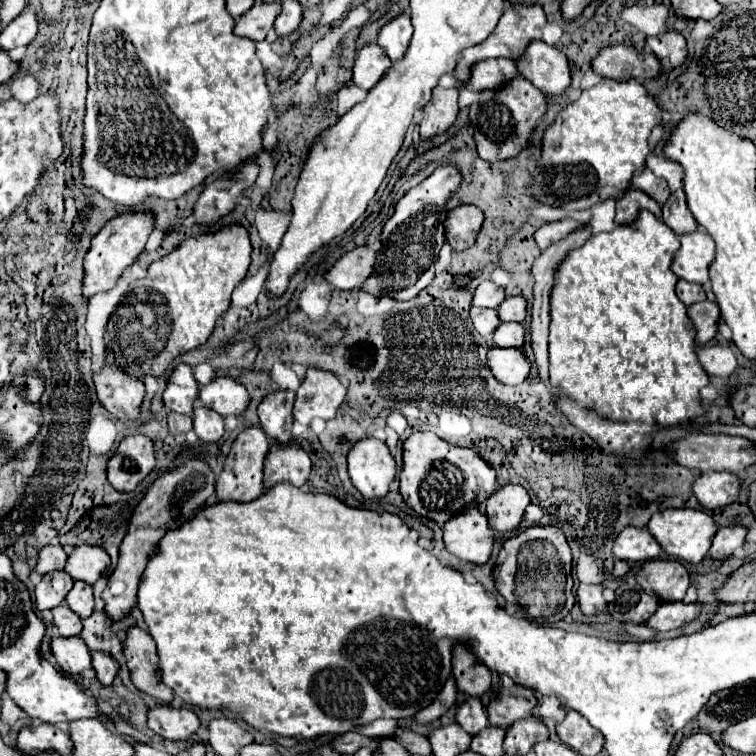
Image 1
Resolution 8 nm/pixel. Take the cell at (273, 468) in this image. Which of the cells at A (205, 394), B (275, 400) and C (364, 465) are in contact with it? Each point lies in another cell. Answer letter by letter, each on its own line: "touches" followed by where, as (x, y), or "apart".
A: apart
B: touches (282, 442)
C: apart

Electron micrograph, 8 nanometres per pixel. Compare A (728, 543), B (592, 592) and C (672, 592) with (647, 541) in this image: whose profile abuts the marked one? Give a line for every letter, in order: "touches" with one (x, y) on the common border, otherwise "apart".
A: apart
B: apart
C: touches (652, 559)

